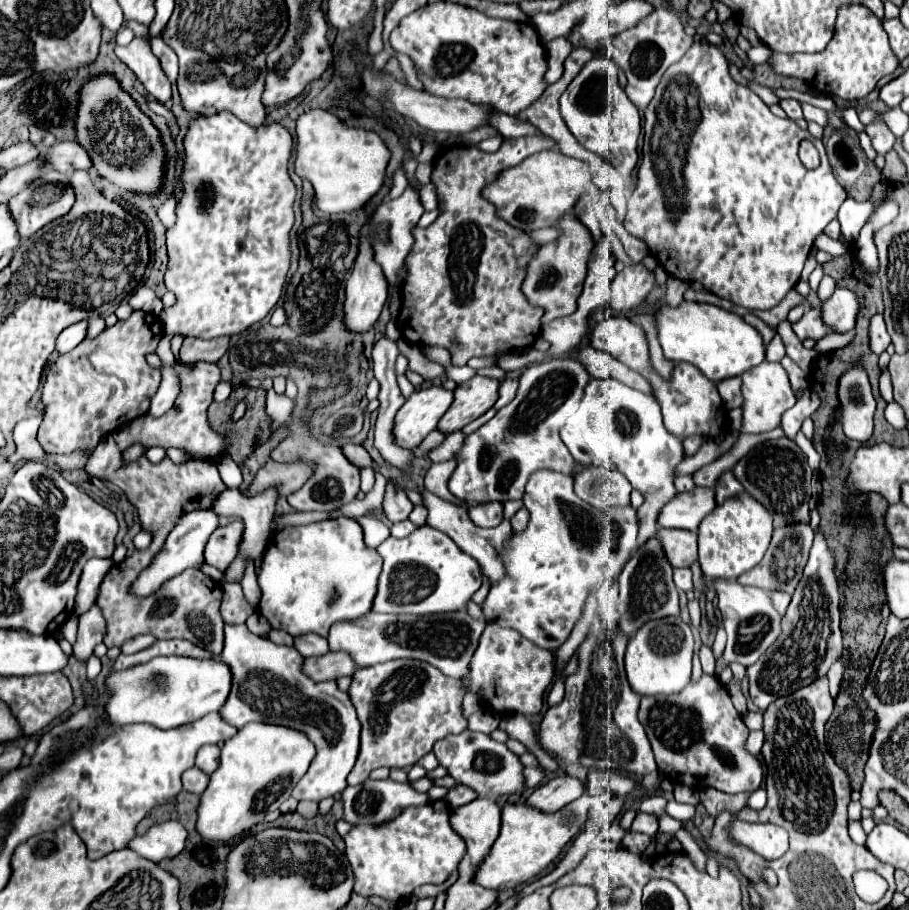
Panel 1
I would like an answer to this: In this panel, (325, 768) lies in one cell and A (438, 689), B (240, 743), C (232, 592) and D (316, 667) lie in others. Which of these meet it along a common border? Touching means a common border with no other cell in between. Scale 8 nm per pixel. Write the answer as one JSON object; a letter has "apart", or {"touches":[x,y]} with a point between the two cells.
{"A":{"touches":[360,735]},"B":{"touches":[292,729]},"C":{"touches":[235,624]},"D":{"touches":[312,678]}}

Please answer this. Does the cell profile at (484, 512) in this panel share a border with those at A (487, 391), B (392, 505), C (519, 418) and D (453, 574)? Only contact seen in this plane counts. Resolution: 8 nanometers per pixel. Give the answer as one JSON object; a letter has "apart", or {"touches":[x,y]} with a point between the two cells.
{"A":"apart","B":"apart","C":{"touches":[485,503]},"D":"apart"}

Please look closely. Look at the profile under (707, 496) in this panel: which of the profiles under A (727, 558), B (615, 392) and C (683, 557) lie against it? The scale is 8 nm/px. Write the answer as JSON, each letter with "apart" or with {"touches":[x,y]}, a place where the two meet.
{"A":{"touches":[705,517]},"B":{"touches":[663,507]},"C":{"touches":[677,528]}}

